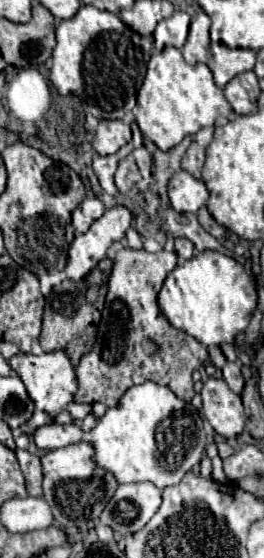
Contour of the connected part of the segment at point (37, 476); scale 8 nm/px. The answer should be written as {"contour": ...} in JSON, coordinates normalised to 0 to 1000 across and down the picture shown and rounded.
{"contour":[[[61,805],[68,830],[83,837],[83,848],[98,855],[98,876],[121,891],[159,891],[159,833],[152,819],[114,815],[91,805]]]}

